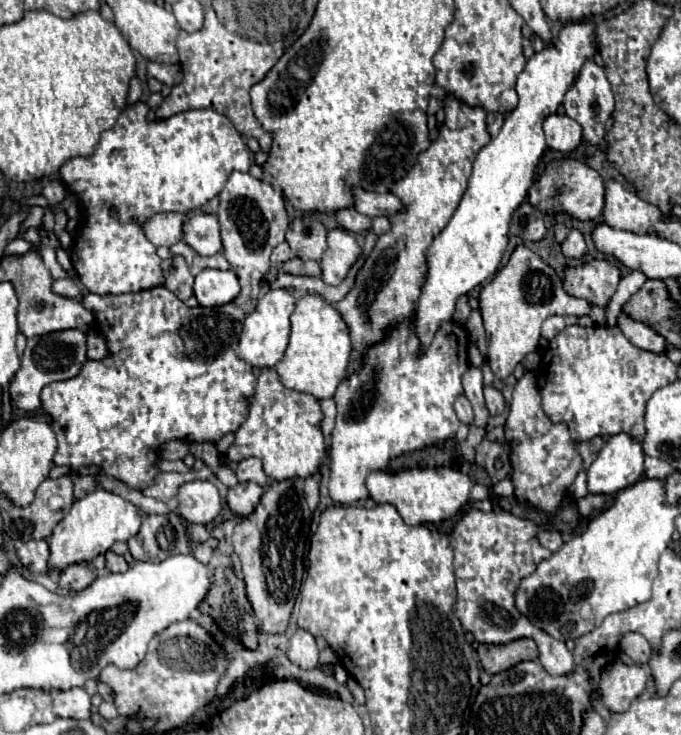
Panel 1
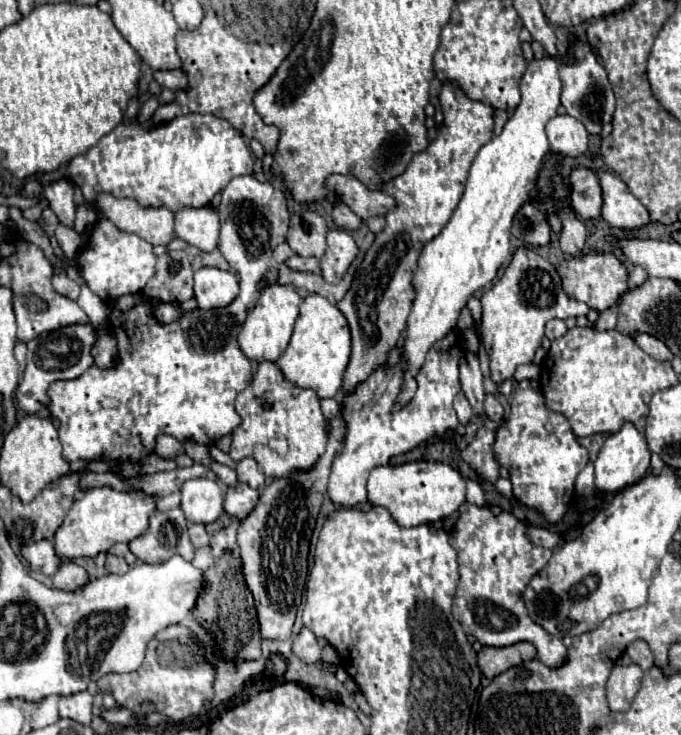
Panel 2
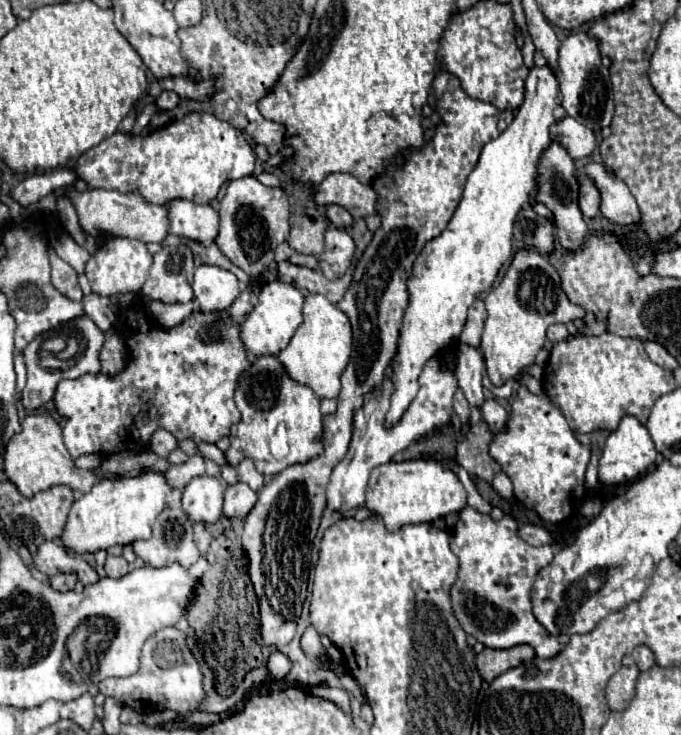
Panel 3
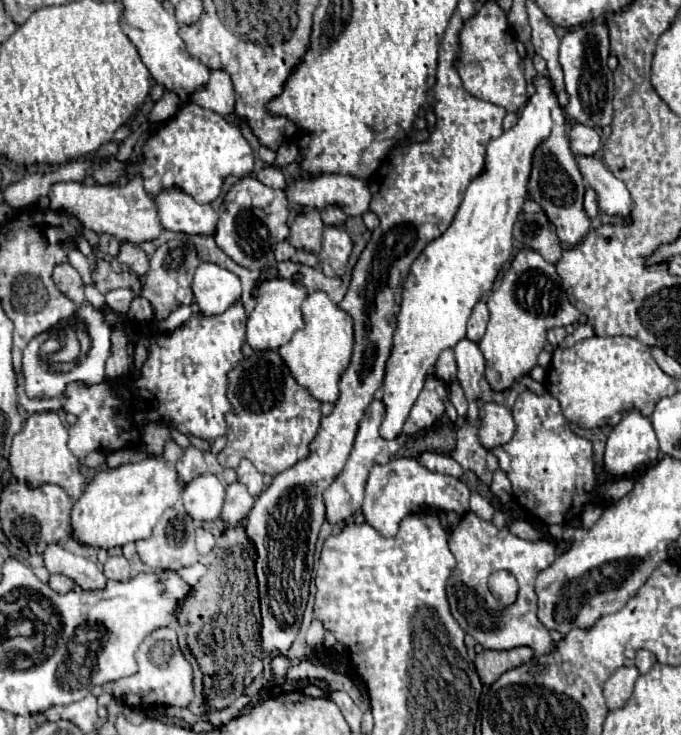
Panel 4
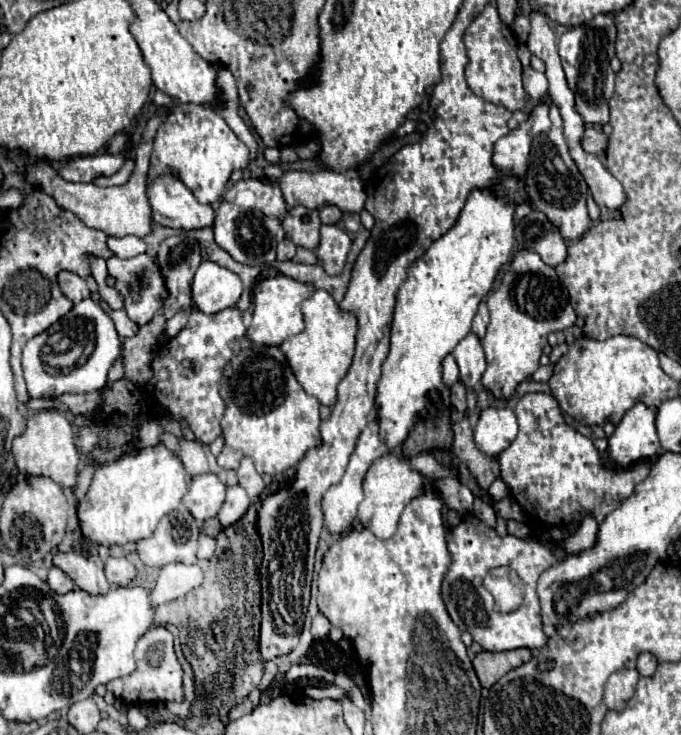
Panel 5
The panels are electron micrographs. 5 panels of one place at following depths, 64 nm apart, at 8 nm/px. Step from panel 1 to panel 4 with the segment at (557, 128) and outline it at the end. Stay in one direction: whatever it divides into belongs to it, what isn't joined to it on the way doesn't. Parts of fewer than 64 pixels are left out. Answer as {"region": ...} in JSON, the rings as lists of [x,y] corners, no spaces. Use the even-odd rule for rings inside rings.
{"region":[[[574,124],[570,126],[570,148],[574,154],[586,154],[592,156],[602,148],[602,138],[594,128],[582,126],[582,124]]]}

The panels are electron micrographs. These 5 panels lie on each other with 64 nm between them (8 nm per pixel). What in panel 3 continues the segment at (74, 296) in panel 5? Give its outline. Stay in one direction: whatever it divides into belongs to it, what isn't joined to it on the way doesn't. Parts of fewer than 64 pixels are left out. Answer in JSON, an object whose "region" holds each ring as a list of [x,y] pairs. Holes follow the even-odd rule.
{"region":[[[50,252],[50,264],[52,264],[52,284],[58,292],[62,292],[64,296],[68,296],[70,300],[80,302],[82,300],[82,290],[78,284],[78,274],[74,272],[74,268],[70,264],[66,264],[64,260],[60,260],[56,256],[56,252]]]}

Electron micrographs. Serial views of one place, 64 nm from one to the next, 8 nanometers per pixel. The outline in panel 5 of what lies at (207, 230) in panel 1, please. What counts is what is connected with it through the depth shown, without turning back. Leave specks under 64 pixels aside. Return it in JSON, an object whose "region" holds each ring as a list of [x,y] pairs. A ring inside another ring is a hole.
{"region":[[[170,170],[146,184],[148,202],[152,206],[152,220],[168,228],[194,230],[212,226],[212,206],[200,204],[184,182]]]}

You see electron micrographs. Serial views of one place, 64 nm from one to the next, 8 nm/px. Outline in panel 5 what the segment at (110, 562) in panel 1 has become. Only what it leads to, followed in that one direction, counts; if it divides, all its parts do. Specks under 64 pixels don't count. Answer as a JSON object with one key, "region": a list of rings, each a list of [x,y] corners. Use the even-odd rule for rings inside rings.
{"region":[[[108,558],[104,564],[106,578],[112,586],[128,586],[136,580],[136,566],[126,558]]]}

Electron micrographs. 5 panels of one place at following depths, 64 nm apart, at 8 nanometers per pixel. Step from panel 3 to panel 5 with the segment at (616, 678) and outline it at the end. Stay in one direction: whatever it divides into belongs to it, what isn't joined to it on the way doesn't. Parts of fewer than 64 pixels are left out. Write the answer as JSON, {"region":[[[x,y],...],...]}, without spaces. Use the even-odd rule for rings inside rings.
{"region":[[[622,668],[618,672],[614,672],[608,682],[606,682],[606,690],[604,690],[604,702],[610,710],[622,710],[628,700],[632,698],[632,694],[636,692],[636,682],[638,682],[638,672],[630,670],[630,668]]]}

